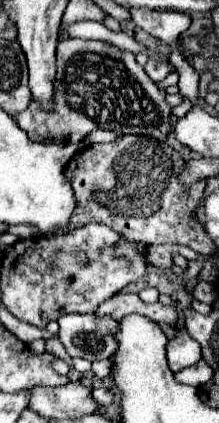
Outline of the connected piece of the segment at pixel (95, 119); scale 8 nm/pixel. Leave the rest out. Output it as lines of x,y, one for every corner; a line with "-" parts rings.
66,38
58,42
56,50
56,110
40,110
36,102
30,102
28,110
16,118
18,126
34,142
70,144
82,142
92,130
106,128
122,134
144,134
158,140
166,140
170,106
166,92
160,90
136,62
132,52
120,50
108,42

